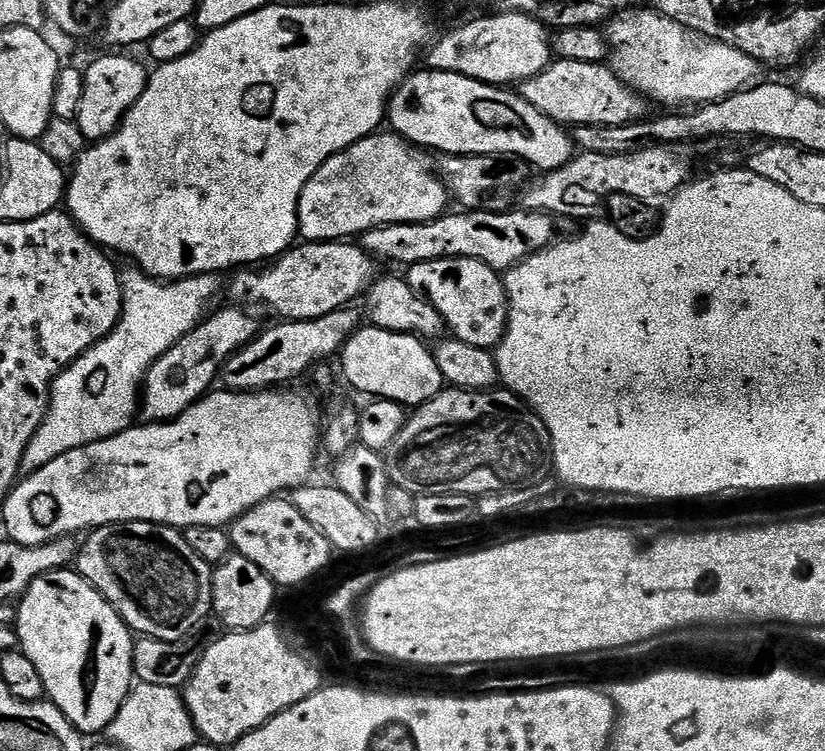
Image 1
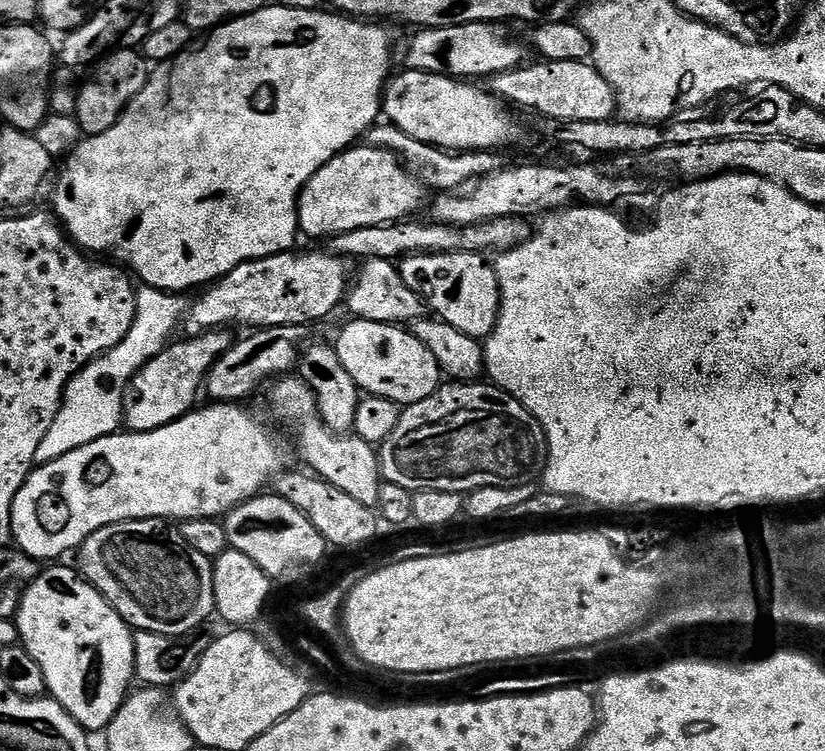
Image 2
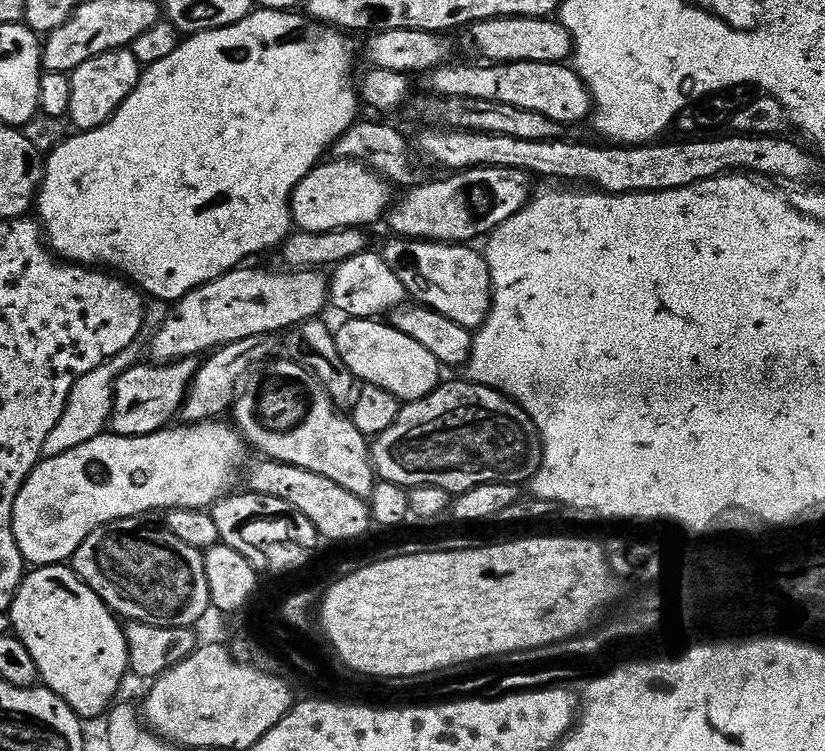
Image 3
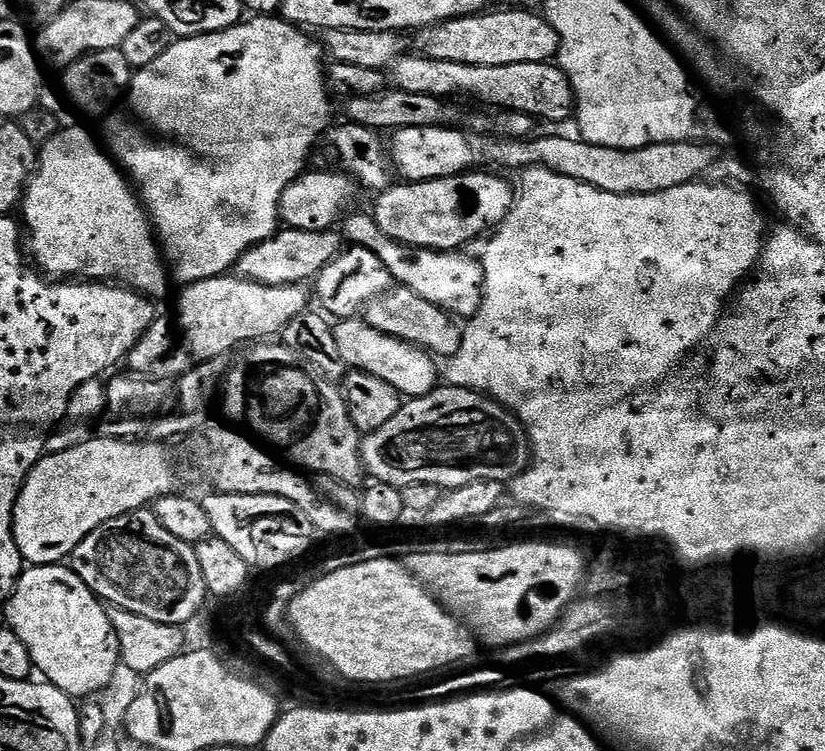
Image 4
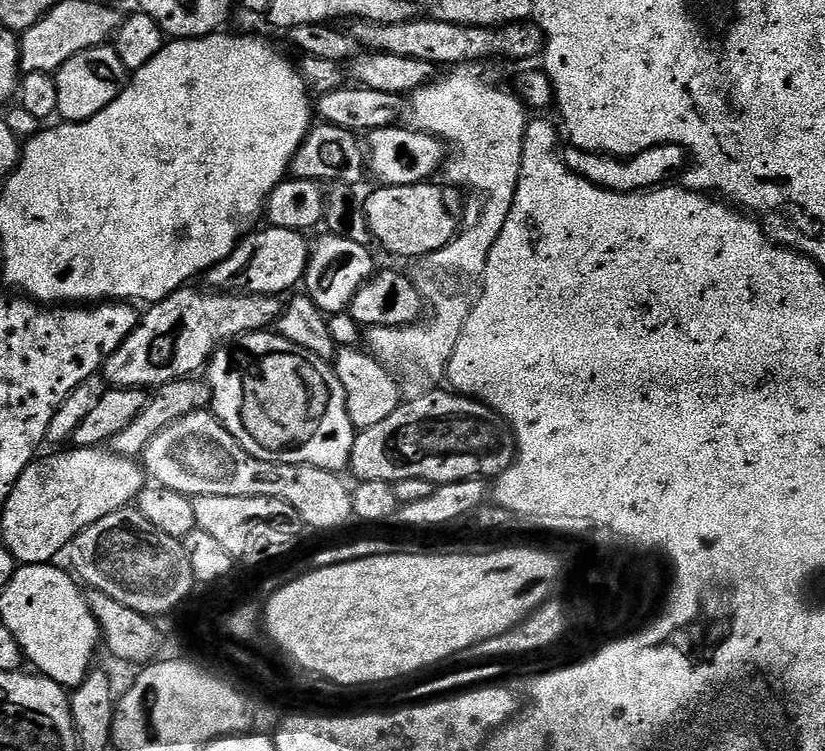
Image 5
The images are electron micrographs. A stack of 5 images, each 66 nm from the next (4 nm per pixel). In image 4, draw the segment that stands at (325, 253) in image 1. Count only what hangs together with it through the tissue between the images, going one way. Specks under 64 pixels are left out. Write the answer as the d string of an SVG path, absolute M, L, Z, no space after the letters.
M225 274L206 278L202 282L186 284L179 289L176 301L169 312L161 311L145 330L136 345L126 357L131 371L141 378L171 381L188 373L191 368L202 362L219 361L227 352L235 353L241 346L249 342L264 342L275 334L283 333L284 327L298 314L306 310L304 304L304 284L283 284L282 286L266 286L253 280L242 280L235 274Z

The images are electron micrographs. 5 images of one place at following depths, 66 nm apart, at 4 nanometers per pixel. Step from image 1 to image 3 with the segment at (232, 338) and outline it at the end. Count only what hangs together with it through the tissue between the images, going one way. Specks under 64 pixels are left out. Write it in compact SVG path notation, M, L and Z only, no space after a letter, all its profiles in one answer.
M191 356L169 364L148 364L137 362L116 379L116 390L112 393L111 435L149 436L169 427L180 415L180 407L184 404L188 385L200 368L201 361Z

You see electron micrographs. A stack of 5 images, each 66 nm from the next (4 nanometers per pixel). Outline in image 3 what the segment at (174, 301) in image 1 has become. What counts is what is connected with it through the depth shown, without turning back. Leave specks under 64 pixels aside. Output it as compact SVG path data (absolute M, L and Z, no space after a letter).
M135 347L128 348L107 364L90 370L90 374L86 374L77 382L66 402L66 410L62 414L58 426L54 426L50 438L46 438L43 450L45 457L66 454L66 450L74 450L74 446L82 446L82 442L90 442L109 427L112 419L112 393L116 390L116 379L127 368L131 368L133 364L137 363L136 351Z

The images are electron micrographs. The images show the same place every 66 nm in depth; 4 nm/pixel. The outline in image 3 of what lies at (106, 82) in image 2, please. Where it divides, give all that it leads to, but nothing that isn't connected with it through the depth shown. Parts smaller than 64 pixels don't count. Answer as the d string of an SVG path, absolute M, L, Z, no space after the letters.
M128 48L98 54L90 58L90 62L82 62L82 66L78 66L70 74L72 89L67 119L70 124L72 120L73 129L89 132L95 128L101 128L136 89L141 75L142 65Z

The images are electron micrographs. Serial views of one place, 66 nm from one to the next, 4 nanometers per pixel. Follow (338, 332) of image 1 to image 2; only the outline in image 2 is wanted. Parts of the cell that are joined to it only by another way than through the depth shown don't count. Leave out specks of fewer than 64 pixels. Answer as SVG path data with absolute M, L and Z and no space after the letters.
M278 326L253 331L245 340L237 339L230 351L218 358L216 365L208 372L207 399L222 404L244 402L259 384L267 385L273 378L291 373L297 367L306 340L304 332L305 329L300 326Z

